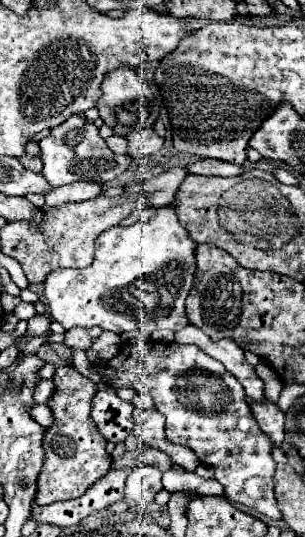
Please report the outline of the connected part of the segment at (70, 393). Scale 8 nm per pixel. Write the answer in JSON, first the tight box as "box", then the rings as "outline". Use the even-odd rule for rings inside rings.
{"box":[38,365,112,505],"outline":[[[72,365],[56,369],[54,383],[56,393],[48,407],[54,411],[56,423],[46,429],[44,437],[46,463],[38,477],[38,505],[50,505],[58,499],[82,497],[86,489],[92,487],[98,479],[102,479],[112,467],[112,457],[106,451],[108,441],[100,435],[98,427],[90,417],[90,399],[94,397],[98,385],[92,379],[78,373]]]}

